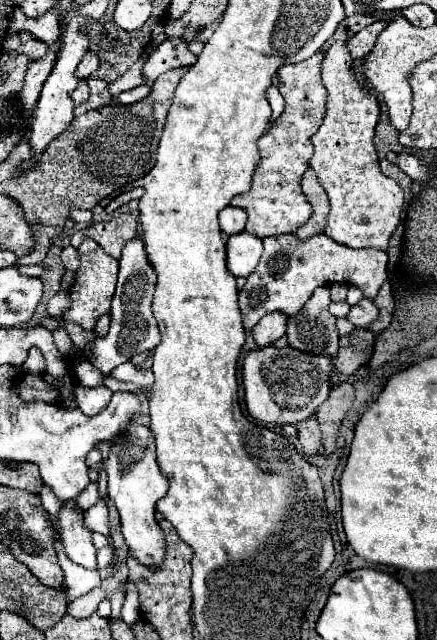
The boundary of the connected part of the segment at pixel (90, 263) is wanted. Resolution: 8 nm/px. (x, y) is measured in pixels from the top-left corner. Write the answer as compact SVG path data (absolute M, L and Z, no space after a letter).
M85 239L79 245L79 255L81 255L81 267L79 273L75 275L75 283L69 289L71 297L71 307L63 315L65 321L73 321L81 325L87 331L93 331L97 319L105 313L109 313L109 305L115 293L115 283L117 283L117 271L119 271L119 261L107 255L93 239Z

